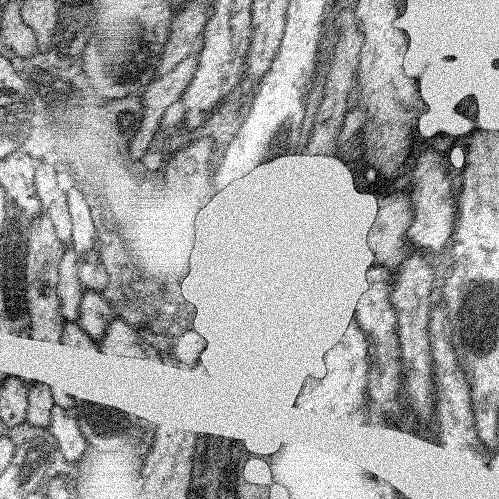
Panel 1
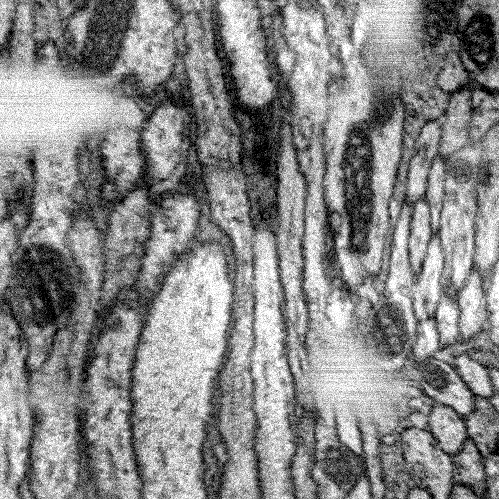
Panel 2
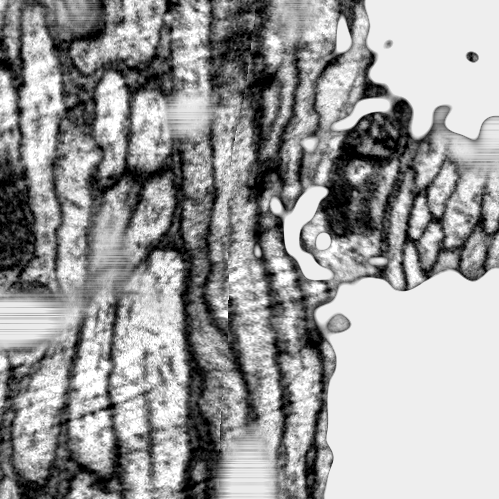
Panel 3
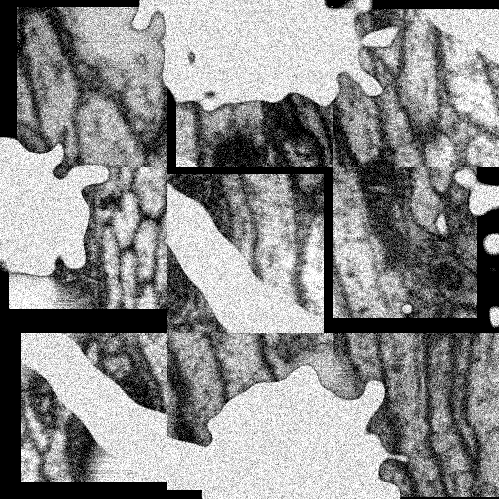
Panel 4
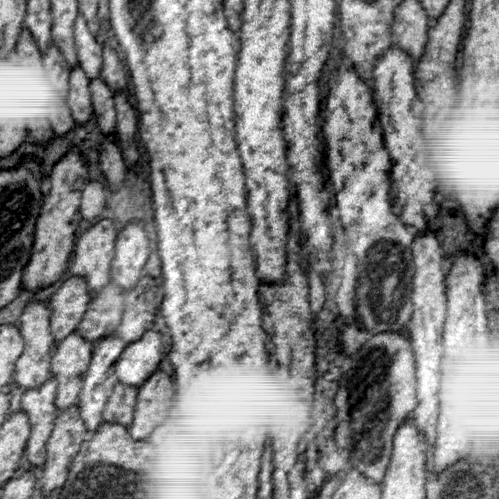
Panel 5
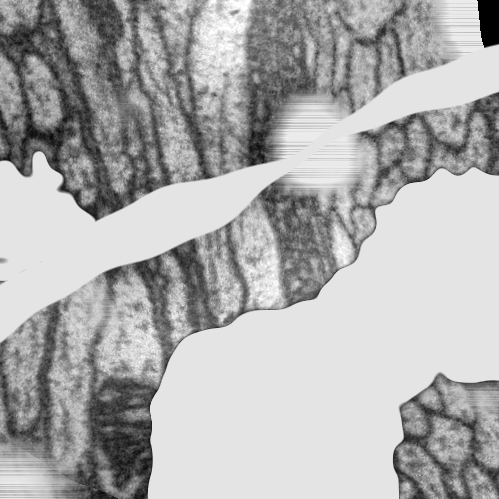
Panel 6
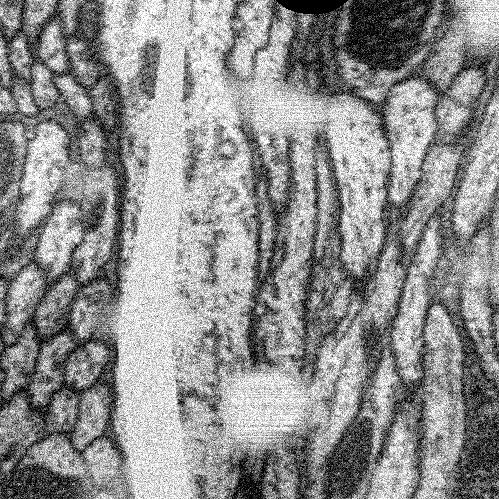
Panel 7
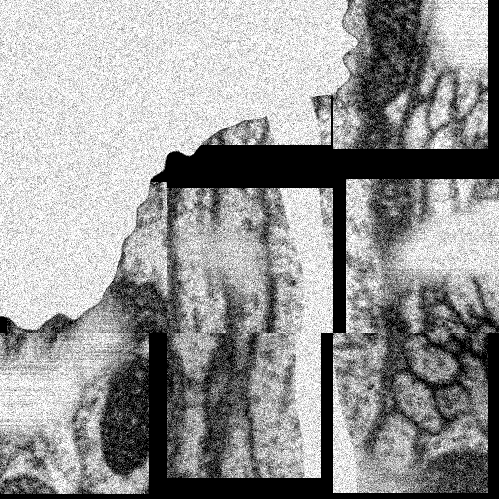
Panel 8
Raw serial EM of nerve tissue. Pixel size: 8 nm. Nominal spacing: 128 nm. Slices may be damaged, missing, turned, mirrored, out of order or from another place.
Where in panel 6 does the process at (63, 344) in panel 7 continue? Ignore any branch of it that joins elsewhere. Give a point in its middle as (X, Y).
(415, 461)

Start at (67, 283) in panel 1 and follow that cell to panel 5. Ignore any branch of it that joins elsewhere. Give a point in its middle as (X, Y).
(78, 99)

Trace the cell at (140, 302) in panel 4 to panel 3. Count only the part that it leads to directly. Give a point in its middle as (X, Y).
(428, 249)

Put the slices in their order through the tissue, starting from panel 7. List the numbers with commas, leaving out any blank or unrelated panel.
7, 5, 8, 6, 4, 3, 2, 1

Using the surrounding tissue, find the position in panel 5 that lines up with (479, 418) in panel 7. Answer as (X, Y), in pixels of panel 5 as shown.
(495, 336)

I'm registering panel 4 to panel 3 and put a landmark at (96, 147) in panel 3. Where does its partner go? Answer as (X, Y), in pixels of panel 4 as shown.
(132, 148)

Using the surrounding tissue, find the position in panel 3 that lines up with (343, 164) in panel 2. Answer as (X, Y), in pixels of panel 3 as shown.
(320, 169)

